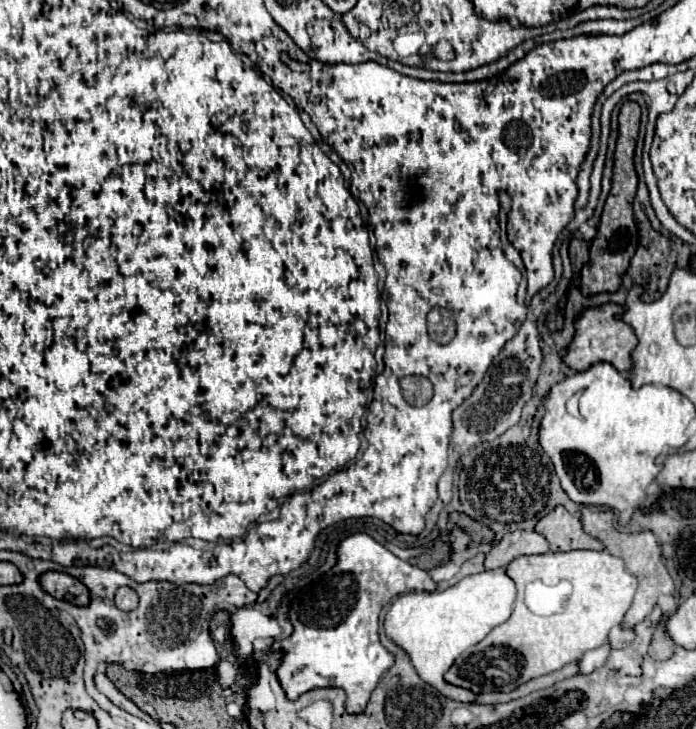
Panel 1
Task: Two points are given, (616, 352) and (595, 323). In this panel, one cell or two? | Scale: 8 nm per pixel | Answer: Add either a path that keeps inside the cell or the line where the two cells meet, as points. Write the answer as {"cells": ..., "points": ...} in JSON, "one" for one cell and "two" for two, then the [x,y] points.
{"cells":"one","points":[[603,339]]}

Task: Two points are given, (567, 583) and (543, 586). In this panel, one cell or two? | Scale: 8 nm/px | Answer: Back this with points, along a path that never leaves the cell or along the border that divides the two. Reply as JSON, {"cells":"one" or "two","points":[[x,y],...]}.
{"cells":"one","points":[[546,590]]}

